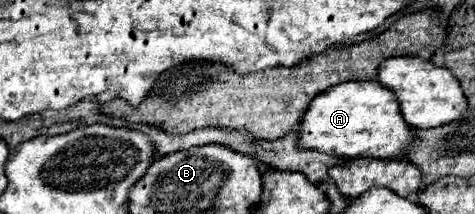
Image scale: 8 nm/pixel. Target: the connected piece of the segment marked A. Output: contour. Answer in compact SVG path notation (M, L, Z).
M377 80L331 86L319 98L311 100L299 122L297 148L301 150L317 150L345 158L401 158L415 144L417 140L413 138L413 130L403 122L395 94L379 86Z

